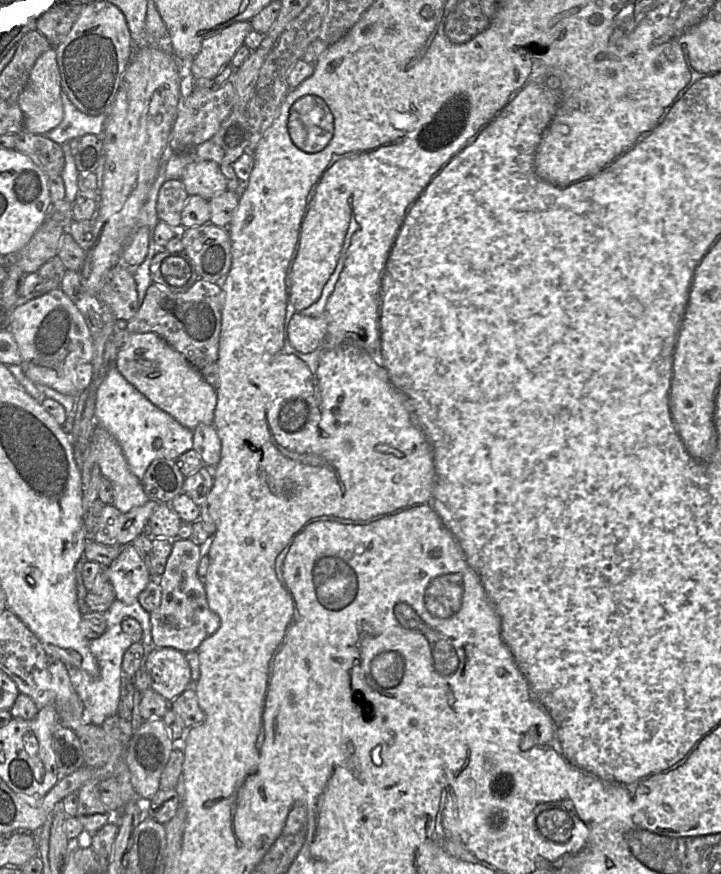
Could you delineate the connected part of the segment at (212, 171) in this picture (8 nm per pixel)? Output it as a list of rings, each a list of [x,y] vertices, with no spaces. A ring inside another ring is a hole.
[[[194,159],[187,165],[180,180],[188,195],[200,195],[207,200],[227,190],[226,179],[214,161]]]

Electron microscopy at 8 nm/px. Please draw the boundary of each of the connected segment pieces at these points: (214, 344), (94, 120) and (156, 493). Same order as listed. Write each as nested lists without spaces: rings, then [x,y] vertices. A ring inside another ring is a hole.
[[[197,279],[185,292],[175,293],[151,283],[136,315],[127,321],[129,333],[154,332],[195,366],[214,388],[218,385],[218,348],[223,291],[221,283]]]
[[[60,85],[61,117],[59,123],[46,135],[53,141],[62,144],[64,141],[81,137],[90,132],[100,134],[104,123],[104,112],[86,112],[77,107],[71,100],[65,86]]]
[[[155,459],[147,468],[141,483],[148,498],[170,504],[182,493],[184,479],[175,460]]]

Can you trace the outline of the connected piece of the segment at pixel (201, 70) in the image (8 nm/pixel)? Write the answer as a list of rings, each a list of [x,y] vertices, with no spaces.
[[[238,21],[202,40],[200,51],[190,65],[194,78],[216,75],[225,64],[231,62],[251,30],[250,21]]]

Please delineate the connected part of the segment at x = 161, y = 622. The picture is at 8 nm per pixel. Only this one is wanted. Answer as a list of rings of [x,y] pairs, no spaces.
[[[191,539],[172,540],[172,550],[165,570],[158,577],[162,592],[161,603],[150,613],[152,640],[157,648],[175,648],[183,653],[196,651],[202,641],[214,634],[220,626],[220,618],[210,609],[204,582],[197,572],[205,548]]]

